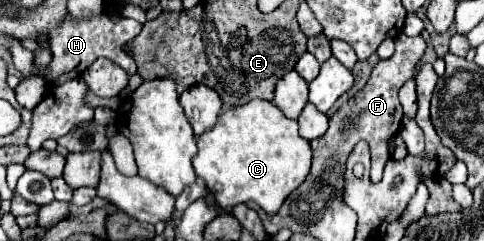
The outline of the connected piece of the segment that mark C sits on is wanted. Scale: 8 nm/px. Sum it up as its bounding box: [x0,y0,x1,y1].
[194,100,328,214]

